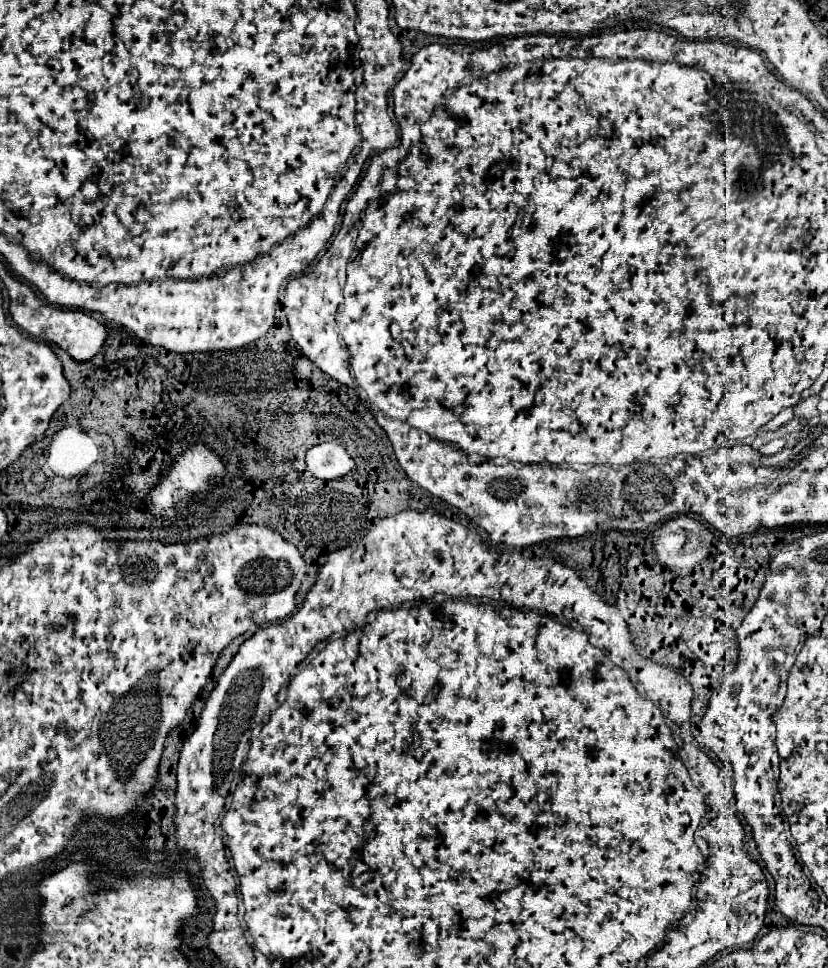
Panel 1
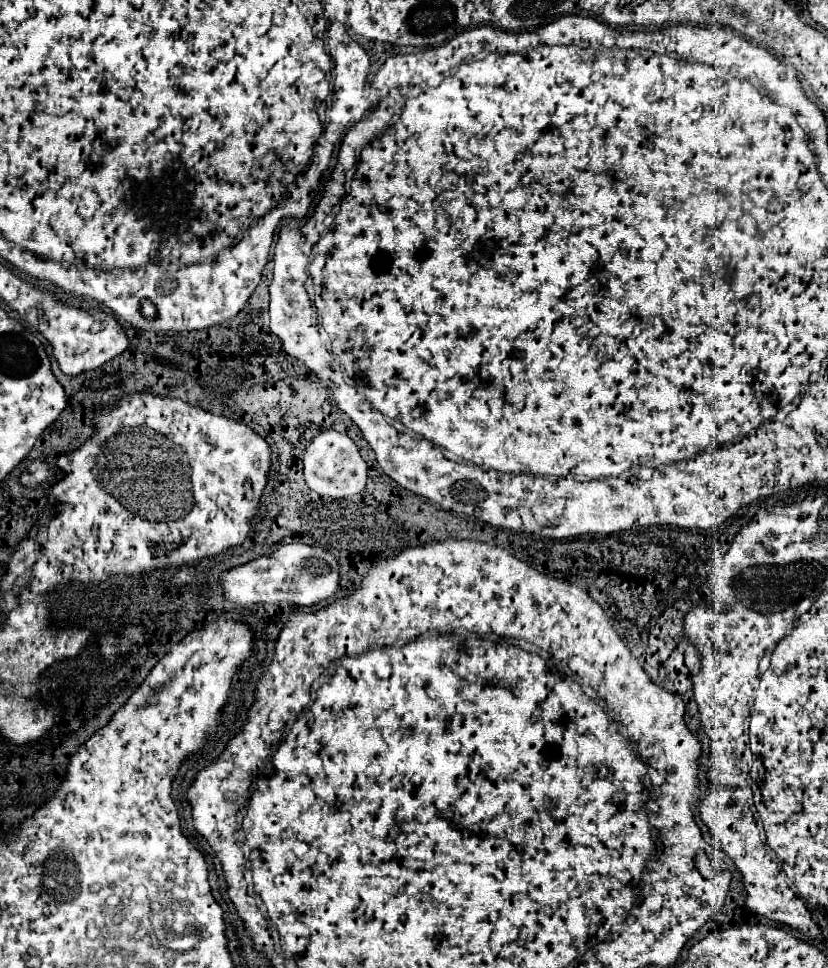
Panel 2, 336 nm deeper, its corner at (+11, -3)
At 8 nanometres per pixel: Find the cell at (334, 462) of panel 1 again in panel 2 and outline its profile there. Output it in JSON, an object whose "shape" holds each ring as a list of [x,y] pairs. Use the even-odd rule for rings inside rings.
{"shape":[[[321,431],[303,453],[303,477],[311,491],[315,491],[323,497],[345,499],[345,497],[359,493],[365,487],[367,465],[361,459],[357,445],[345,433]]]}

